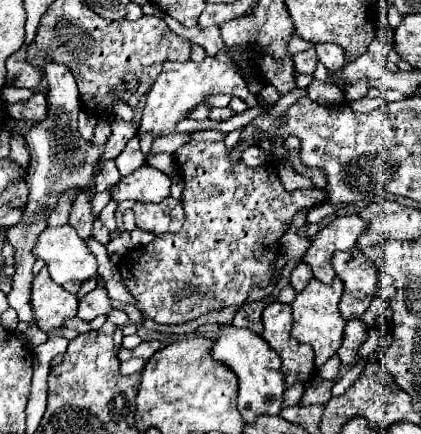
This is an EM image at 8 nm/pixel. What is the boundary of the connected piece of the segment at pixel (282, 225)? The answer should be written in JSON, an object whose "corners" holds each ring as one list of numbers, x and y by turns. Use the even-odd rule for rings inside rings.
{"corners":[[201,130,191,136,191,142,175,152,175,160,179,164,179,170,183,172,183,228,175,234,153,238,147,246,133,248,117,264,121,280,127,286,127,292,133,296,143,320,155,320,157,324,185,324,207,312,243,304,253,286,269,286,275,272,275,260,281,254,281,238,289,232,293,216,303,208,313,208,327,200,327,190,321,188,299,188,287,192,273,164,271,170,267,166,251,168,243,160,231,164,231,160,227,160,227,152,231,150,225,146,223,140,223,132],[187,284,199,288,203,296,185,296,183,300,175,300,175,292,181,292]]}

